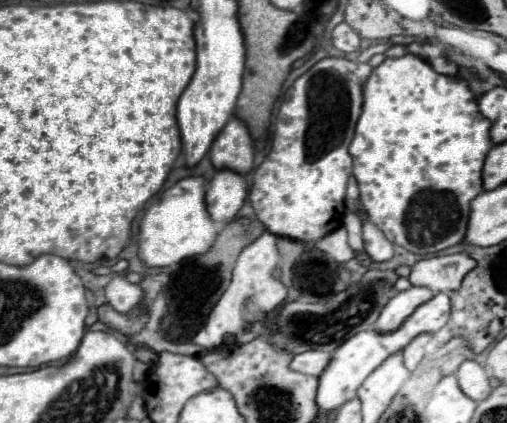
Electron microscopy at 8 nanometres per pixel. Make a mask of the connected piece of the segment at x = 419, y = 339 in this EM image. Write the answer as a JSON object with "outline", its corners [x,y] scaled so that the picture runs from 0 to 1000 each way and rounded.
{"outline":[[[828,790],[821,794],[797,827],[797,861],[805,875],[817,875],[824,865],[824,856],[832,851],[832,842],[840,837],[840,813],[848,804],[852,790]]]}

